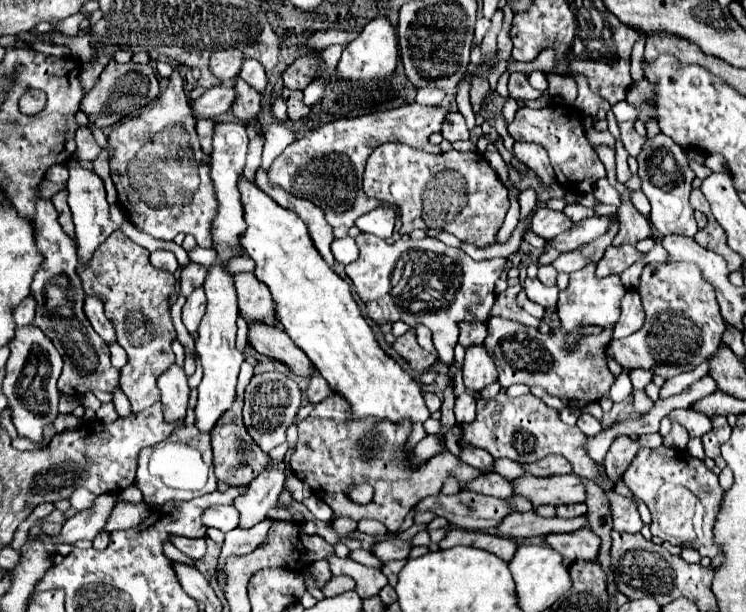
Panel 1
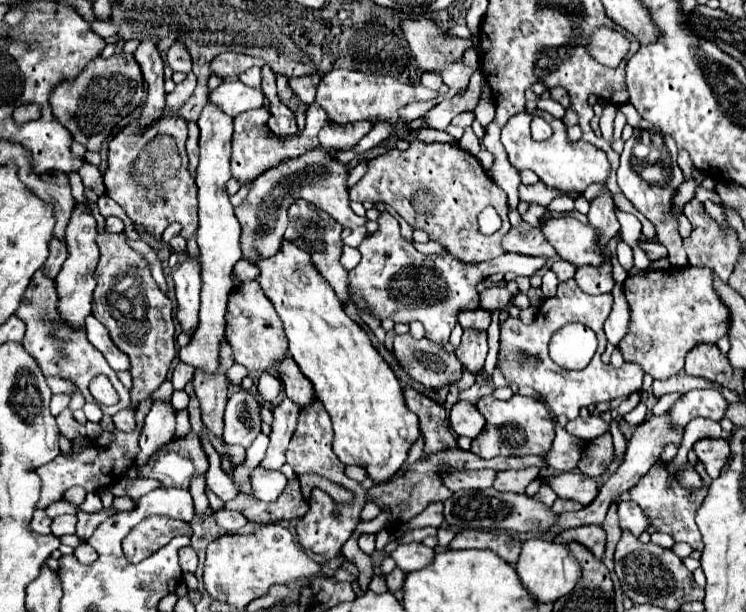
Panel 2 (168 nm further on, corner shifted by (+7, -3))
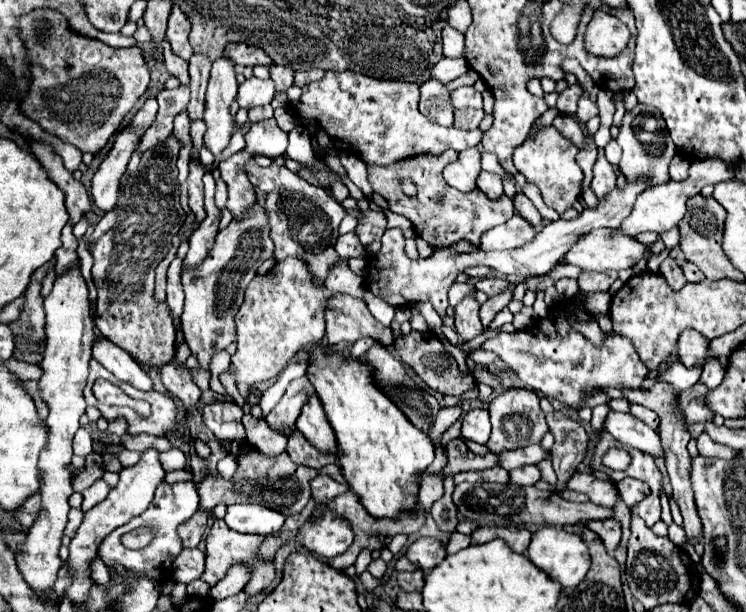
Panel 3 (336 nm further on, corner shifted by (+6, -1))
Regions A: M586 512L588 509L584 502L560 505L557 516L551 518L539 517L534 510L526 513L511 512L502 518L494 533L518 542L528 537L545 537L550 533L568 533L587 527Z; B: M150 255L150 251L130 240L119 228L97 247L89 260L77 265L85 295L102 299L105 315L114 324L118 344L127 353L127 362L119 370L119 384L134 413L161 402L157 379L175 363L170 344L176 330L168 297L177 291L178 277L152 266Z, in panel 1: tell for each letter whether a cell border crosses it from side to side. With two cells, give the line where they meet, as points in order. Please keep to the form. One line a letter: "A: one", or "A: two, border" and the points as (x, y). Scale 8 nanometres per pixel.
A: two, border (557, 516), (562, 518), (584, 517)
B: one

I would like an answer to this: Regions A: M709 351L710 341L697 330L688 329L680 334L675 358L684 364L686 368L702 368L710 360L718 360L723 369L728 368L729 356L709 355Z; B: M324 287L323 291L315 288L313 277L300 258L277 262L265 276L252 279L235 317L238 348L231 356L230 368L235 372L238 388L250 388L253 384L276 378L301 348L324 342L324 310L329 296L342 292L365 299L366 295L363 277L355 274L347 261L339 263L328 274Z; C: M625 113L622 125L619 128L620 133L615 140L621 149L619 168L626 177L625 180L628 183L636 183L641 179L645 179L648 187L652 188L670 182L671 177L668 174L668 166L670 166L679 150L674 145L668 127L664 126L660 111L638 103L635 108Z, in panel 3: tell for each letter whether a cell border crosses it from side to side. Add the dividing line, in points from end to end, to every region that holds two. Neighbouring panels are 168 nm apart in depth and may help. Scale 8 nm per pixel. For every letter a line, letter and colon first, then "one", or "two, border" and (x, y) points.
A: one
B: one
C: one

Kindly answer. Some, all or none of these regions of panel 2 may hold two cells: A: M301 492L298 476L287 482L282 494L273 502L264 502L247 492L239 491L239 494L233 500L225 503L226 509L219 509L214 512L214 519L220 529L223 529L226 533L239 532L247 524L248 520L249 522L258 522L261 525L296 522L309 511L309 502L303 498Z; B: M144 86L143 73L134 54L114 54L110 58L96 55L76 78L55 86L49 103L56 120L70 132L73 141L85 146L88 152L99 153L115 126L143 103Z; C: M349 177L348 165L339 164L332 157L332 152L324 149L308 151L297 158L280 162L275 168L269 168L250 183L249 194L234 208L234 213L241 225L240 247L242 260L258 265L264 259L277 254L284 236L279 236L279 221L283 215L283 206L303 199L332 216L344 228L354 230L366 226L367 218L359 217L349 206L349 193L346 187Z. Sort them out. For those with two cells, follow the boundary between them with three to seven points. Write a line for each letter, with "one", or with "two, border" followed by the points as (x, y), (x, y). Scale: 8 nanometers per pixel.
A: two, border (226, 508), (239, 511), (247, 521)
B: one
C: one

